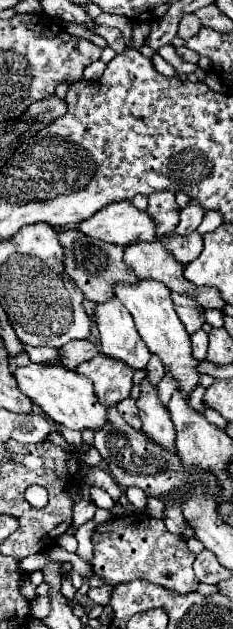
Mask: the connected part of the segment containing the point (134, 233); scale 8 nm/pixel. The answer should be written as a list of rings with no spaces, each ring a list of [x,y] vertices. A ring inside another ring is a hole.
[[[121,200],[97,210],[97,214],[93,214],[89,220],[83,220],[77,230],[91,238],[127,246],[137,240],[155,240],[157,226],[145,210],[135,208],[129,200]]]

